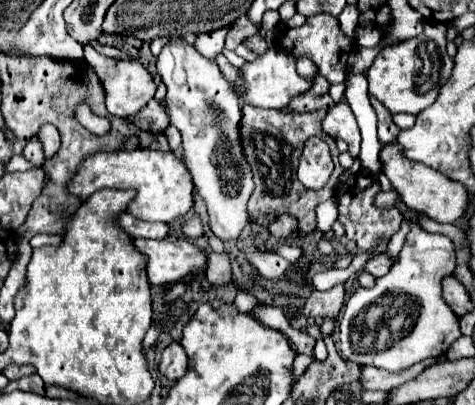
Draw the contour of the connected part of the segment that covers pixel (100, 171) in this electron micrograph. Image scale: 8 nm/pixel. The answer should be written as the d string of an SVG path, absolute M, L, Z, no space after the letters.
M136 148L136 150L118 150L118 152L98 152L86 156L76 174L70 178L66 190L68 194L80 198L86 202L90 194L102 188L118 188L136 190L136 198L130 200L126 206L126 212L132 214L138 220L148 222L172 222L186 212L192 210L192 178L190 172L186 174L184 162L174 152L158 152L148 148Z

